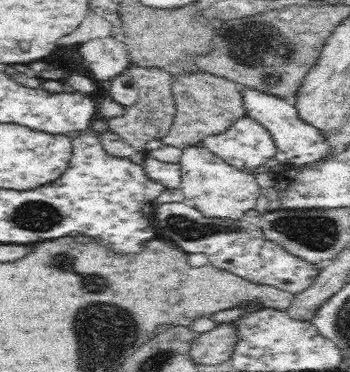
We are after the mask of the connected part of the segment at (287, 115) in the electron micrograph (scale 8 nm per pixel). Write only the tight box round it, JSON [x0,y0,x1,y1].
[243,89,331,165]

